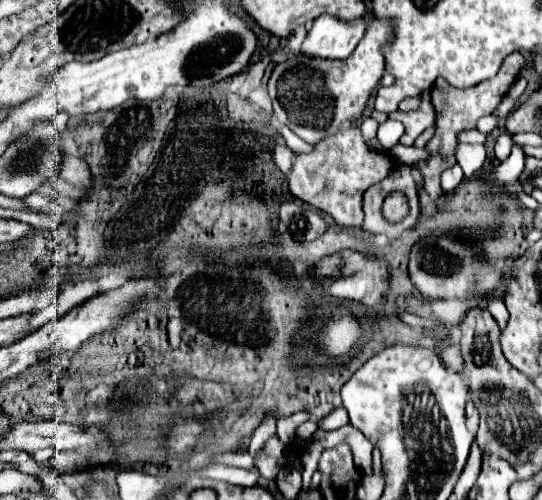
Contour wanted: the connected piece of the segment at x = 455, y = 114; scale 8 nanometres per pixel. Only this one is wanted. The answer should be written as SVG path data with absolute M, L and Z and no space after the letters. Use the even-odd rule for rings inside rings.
M511 53L505 57L501 69L497 71L495 77L487 79L487 81L481 81L479 85L475 87L469 87L469 89L453 89L453 85L449 85L445 79L437 79L433 89L431 89L431 103L435 107L435 113L437 113L437 133L435 137L429 141L429 157L427 159L421 159L417 161L413 167L423 175L423 181L425 181L425 191L429 193L429 197L433 201L437 201L441 195L443 195L443 189L439 185L439 175L441 171L453 167L457 161L453 157L453 149L457 149L459 145L459 133L461 131L469 131L469 129L475 129L477 127L477 121L479 117L483 115L489 115L497 109L497 105L503 101L503 95L509 91L509 87L513 85L513 81L519 77L521 73L521 67L525 65L525 59L521 53Z

